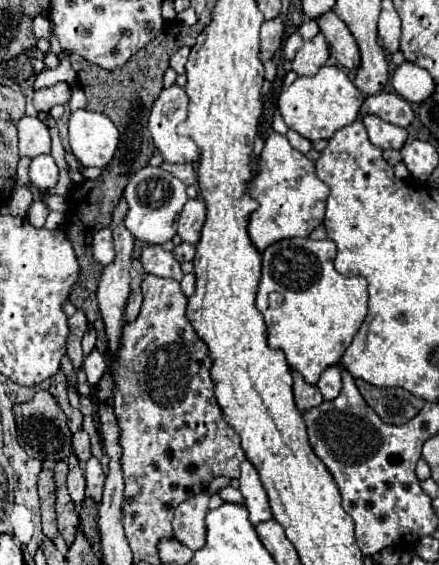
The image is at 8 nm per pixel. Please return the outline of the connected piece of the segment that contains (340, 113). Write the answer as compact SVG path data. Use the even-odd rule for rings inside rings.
M322 66L312 78L296 78L294 84L280 94L278 108L288 128L316 142L320 138L330 140L336 130L352 124L360 112L362 102L362 92L338 66Z

